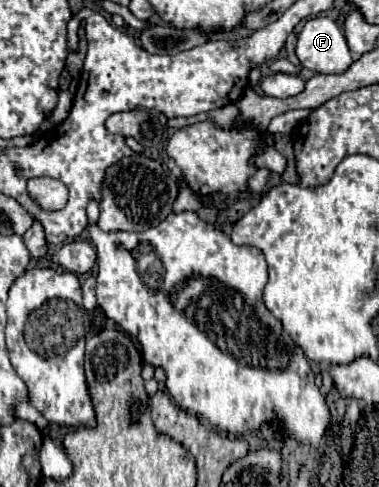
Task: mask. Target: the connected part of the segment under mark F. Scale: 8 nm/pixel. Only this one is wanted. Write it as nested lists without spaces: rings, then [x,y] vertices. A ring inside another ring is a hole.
[[[328,16],[310,18],[298,34],[296,56],[312,72],[338,74],[352,64],[342,28]]]

